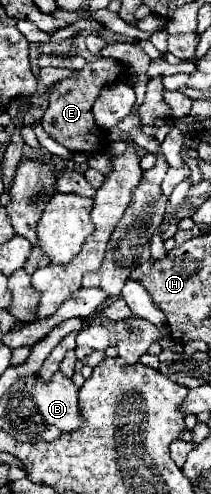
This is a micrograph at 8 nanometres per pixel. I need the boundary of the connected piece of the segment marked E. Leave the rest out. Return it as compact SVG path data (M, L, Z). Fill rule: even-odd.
M100 57L96 61L88 61L78 71L78 75L56 81L50 91L48 109L44 111L44 117L42 117L42 127L46 129L46 133L50 133L52 139L58 141L60 145L64 145L70 153L94 155L94 153L106 151L108 135L104 129L100 129L96 125L94 115L92 115L92 105L98 99L104 85L124 79L124 69L128 69L128 67L122 65L120 61L116 61L112 57ZM120 69L122 69L122 73L120 73Z

